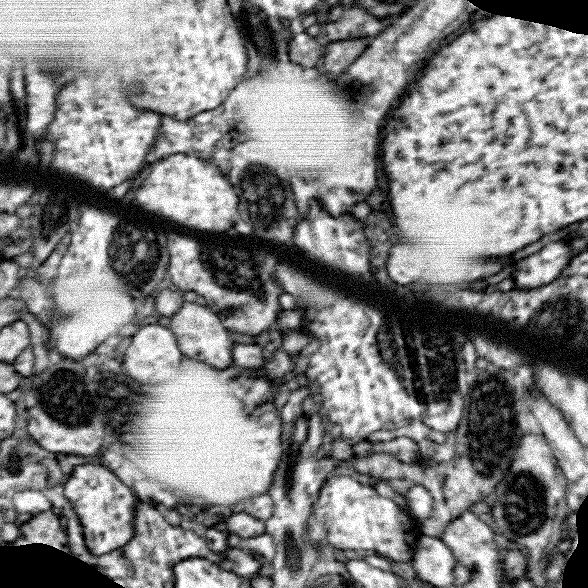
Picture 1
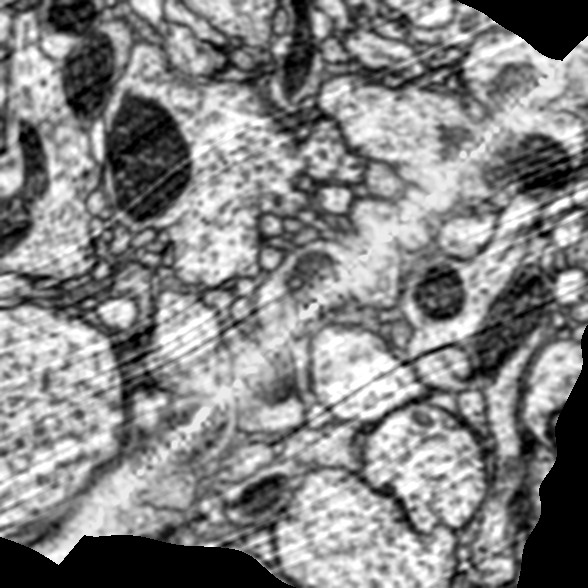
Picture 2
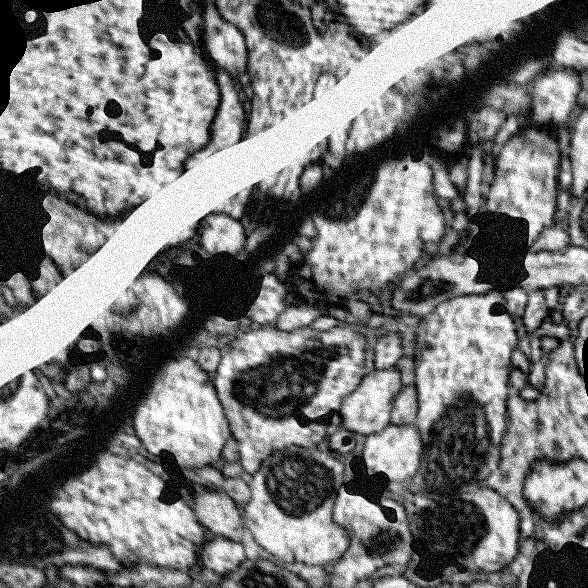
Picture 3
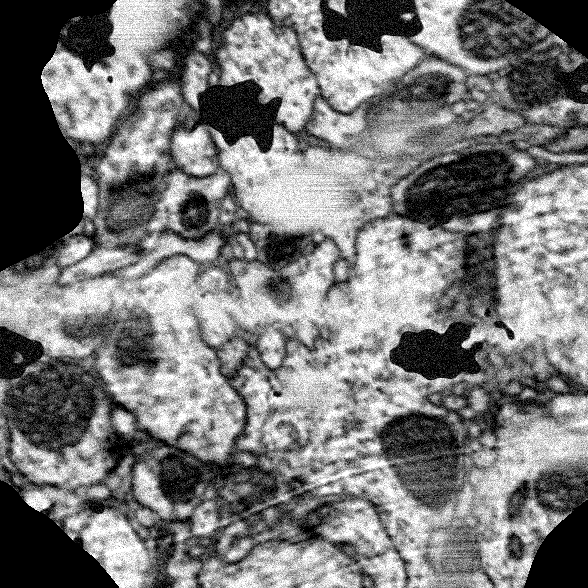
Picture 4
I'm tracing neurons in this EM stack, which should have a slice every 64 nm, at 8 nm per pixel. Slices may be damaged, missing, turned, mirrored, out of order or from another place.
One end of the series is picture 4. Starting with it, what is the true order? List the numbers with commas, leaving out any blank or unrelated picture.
4, 2, 1, 3

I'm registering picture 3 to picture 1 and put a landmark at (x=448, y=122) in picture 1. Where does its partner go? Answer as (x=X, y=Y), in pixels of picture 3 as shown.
(x=75, y=155)

